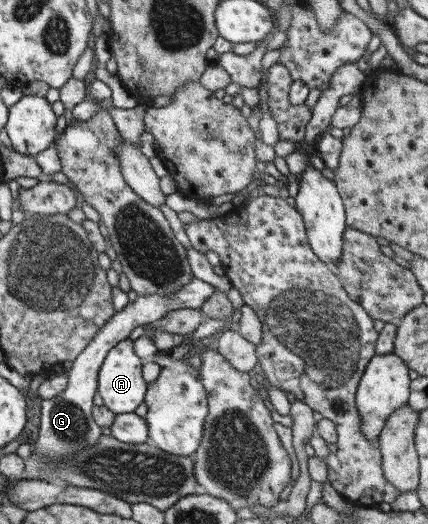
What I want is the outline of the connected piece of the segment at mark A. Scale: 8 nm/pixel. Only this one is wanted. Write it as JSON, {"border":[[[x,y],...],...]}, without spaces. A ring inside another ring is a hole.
{"border":[[[130,338],[120,340],[107,353],[100,366],[97,391],[103,399],[103,404],[116,415],[134,412],[136,407],[145,401],[147,383],[142,378],[142,358],[134,352]]]}

